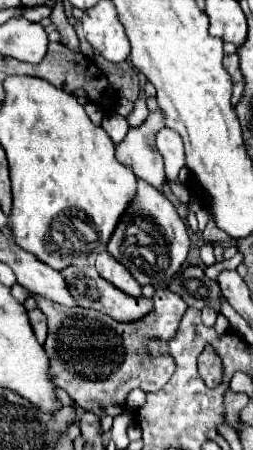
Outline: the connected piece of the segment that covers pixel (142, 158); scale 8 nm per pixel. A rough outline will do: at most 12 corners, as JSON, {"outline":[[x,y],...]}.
{"outline":[[161,111],[145,125],[129,129],[117,145],[117,159],[137,179],[163,191],[163,157],[155,133],[163,127]]}

